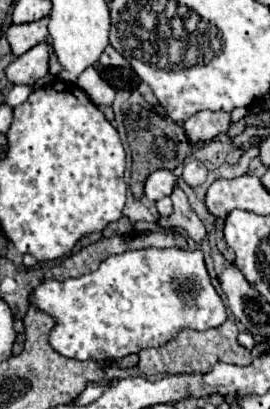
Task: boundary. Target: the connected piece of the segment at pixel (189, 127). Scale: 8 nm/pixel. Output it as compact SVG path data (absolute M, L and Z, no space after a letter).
M203 110L203 112L193 114L183 124L183 130L187 134L187 140L191 144L195 144L195 142L213 140L215 136L227 132L229 124L231 124L231 120L229 120L227 112L209 112L209 110Z

